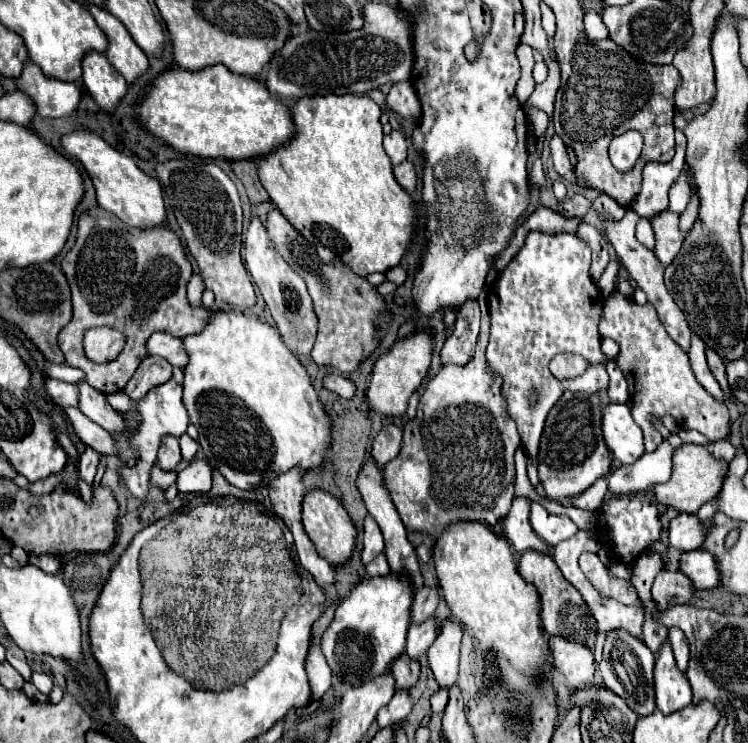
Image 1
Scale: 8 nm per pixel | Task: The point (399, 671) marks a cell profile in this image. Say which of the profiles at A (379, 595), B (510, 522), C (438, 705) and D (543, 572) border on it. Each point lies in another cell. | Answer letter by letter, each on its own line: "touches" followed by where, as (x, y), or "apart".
A: touches (395, 660)
B: apart
C: apart
D: apart

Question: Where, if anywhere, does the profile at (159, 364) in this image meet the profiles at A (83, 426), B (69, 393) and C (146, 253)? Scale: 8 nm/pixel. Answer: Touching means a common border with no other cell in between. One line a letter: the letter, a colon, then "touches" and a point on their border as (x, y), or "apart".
A: apart
B: apart
C: touches (134, 373)

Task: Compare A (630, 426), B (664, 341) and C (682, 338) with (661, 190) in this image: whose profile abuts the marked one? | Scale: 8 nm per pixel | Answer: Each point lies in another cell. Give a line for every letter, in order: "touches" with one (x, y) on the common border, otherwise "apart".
A: apart
B: apart
C: touches (634, 212)

